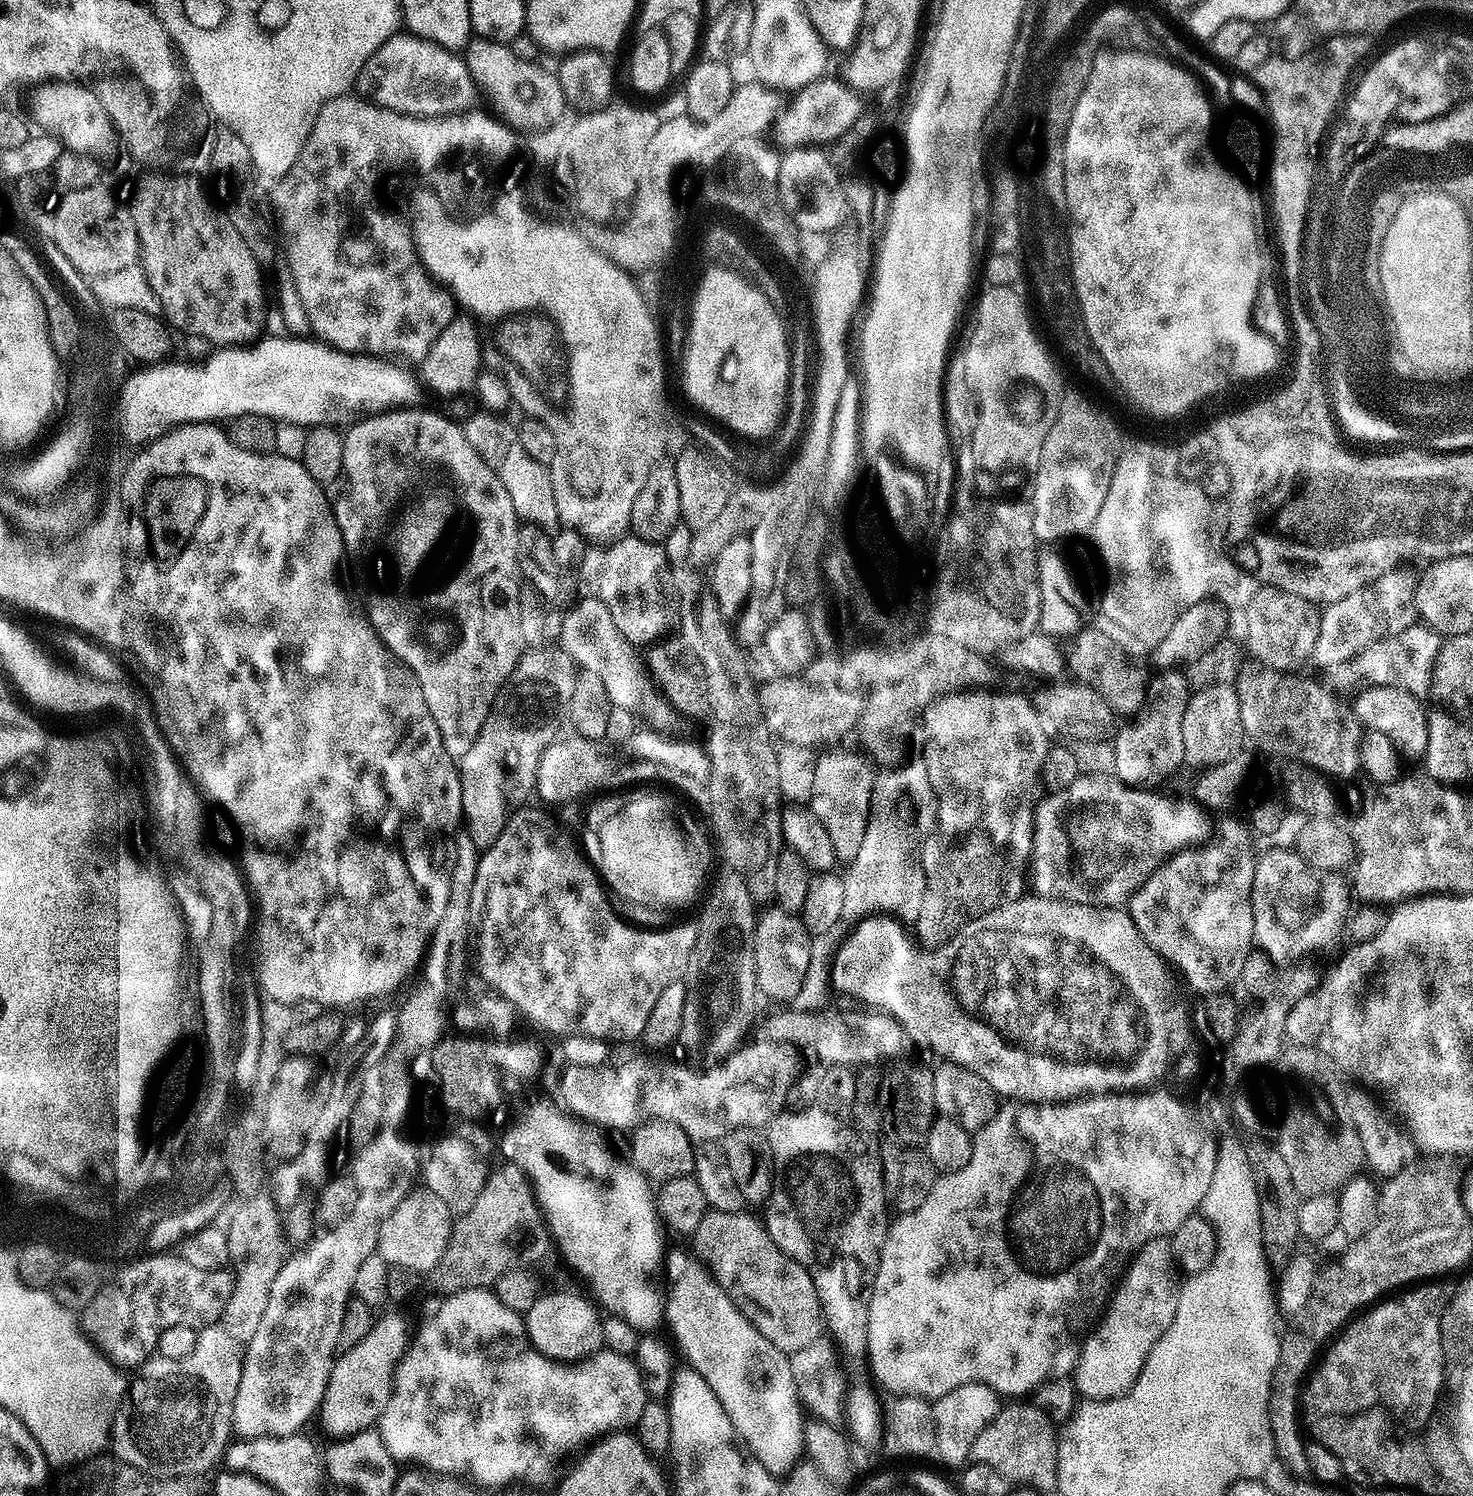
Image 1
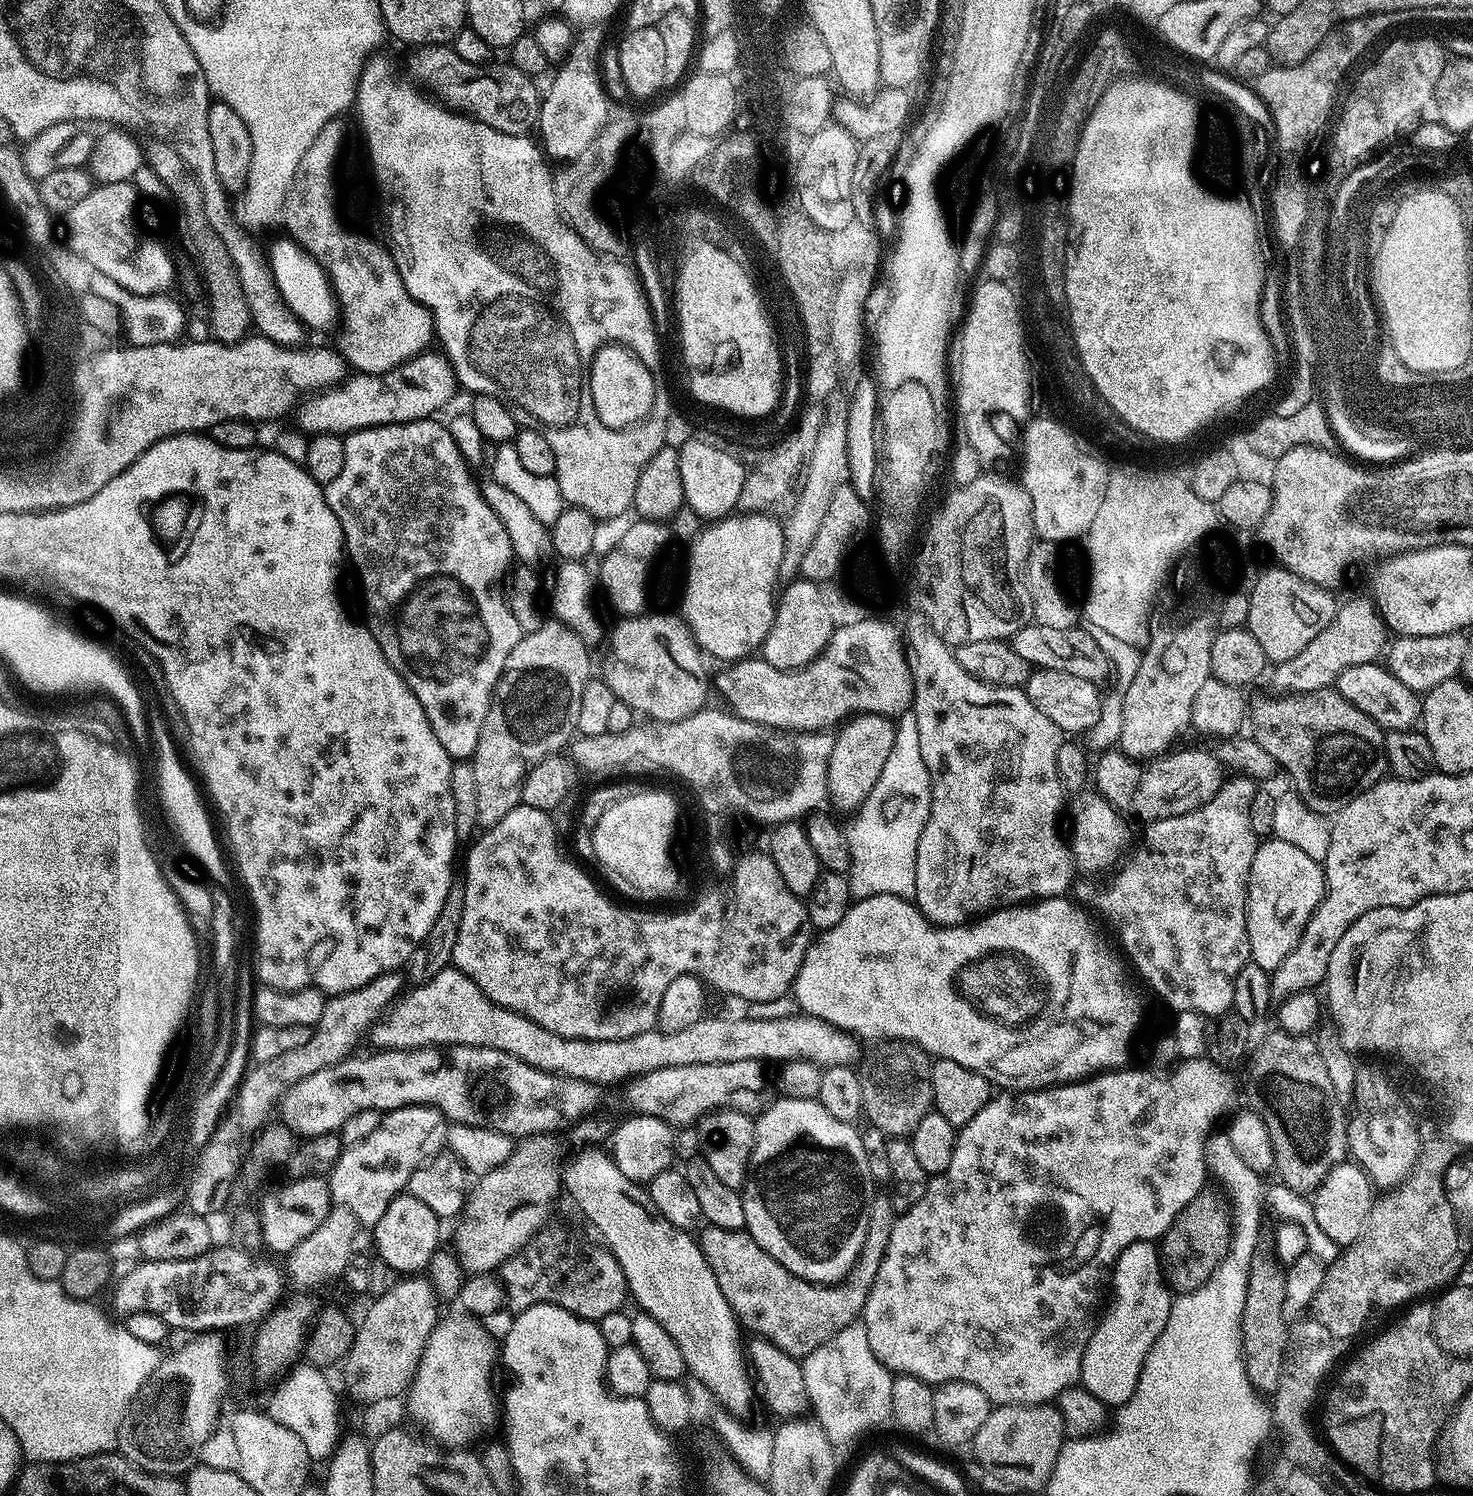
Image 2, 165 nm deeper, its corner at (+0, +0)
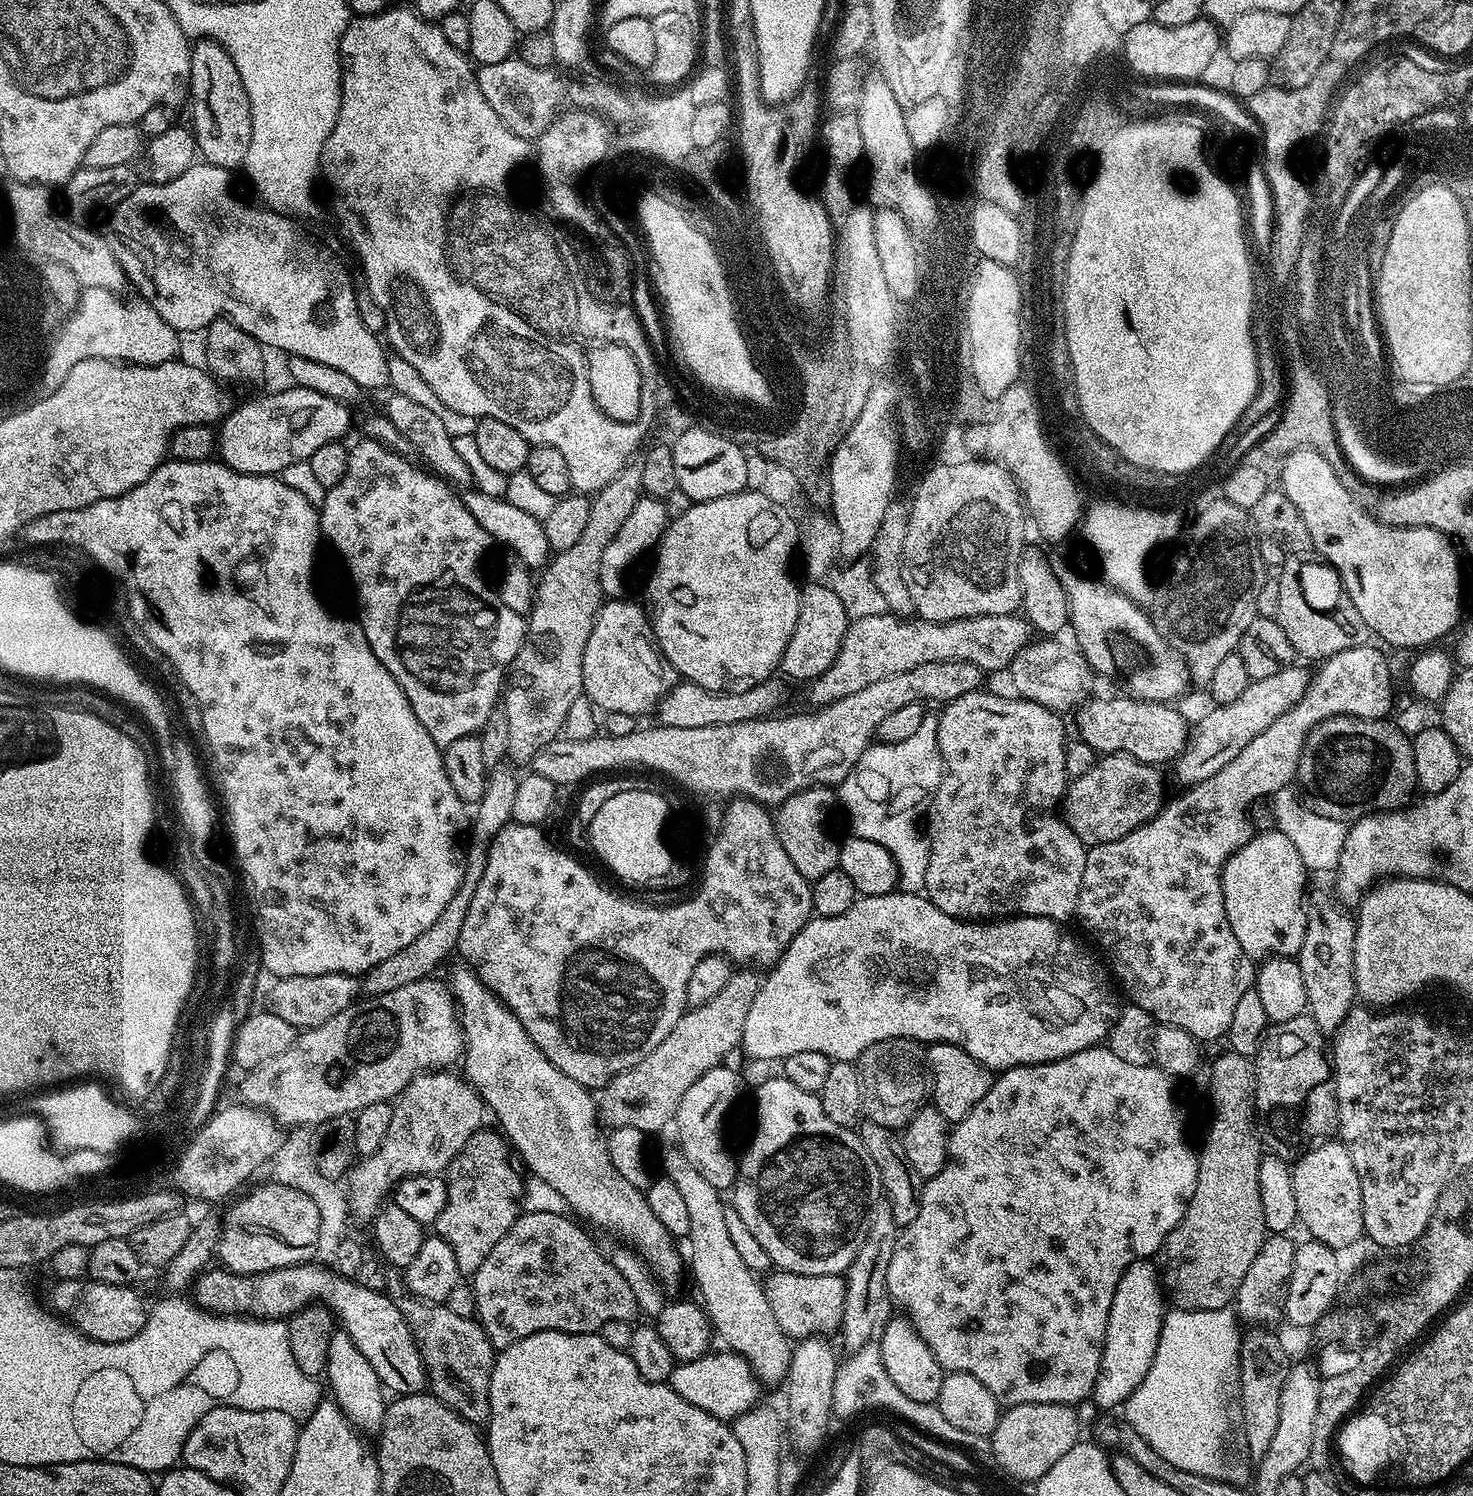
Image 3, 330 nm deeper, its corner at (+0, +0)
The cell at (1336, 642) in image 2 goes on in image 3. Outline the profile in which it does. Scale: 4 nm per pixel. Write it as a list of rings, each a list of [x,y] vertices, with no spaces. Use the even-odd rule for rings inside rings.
[[[1285,666],[1278,670],[1278,674],[1270,674],[1270,678],[1253,680],[1246,686],[1246,690],[1234,702],[1216,704],[1200,720],[1200,725],[1195,725],[1191,733],[1184,753],[1176,757],[1174,767],[1176,776],[1184,783],[1184,786],[1191,786],[1210,778],[1210,774],[1218,774],[1226,762],[1234,762],[1274,718],[1282,718],[1302,694],[1306,694],[1306,686],[1310,679],[1309,669],[1301,666]]]

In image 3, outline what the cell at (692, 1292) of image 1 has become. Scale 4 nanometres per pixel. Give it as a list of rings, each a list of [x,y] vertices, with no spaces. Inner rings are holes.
[[[459,967],[453,970],[452,977],[446,980],[446,984],[456,1002],[460,1027],[464,1029],[463,1075],[479,1092],[480,1099],[490,1109],[491,1115],[492,1112],[496,1115],[496,1120],[500,1123],[499,1131],[506,1137],[515,1155],[524,1159],[523,1167],[528,1167],[528,1172],[533,1177],[554,1186],[562,1194],[567,1207],[581,1221],[593,1220],[598,1227],[625,1240],[624,1244],[635,1249],[657,1281],[674,1283],[680,1276],[681,1253],[679,1256],[672,1249],[674,1238],[666,1226],[654,1218],[647,1195],[641,1189],[630,1186],[630,1182],[626,1182],[626,1178],[614,1170],[614,1162],[610,1162],[608,1153],[608,1138],[598,1119],[598,1104],[593,1093],[574,1082],[574,1078],[566,1078],[566,1074],[562,1074],[562,1070],[558,1070],[558,1066],[554,1066],[554,1062],[550,1062],[550,1058],[538,1050],[536,1043],[526,1034],[522,1022],[518,1022],[508,1006],[485,987],[471,968]]]

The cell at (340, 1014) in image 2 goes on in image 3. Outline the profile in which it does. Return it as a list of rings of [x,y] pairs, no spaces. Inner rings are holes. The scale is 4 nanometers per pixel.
[[[500,763],[488,773],[488,782],[482,798],[474,806],[470,816],[470,827],[466,832],[466,851],[464,854],[464,874],[454,898],[442,914],[434,921],[430,930],[422,930],[410,946],[398,950],[398,954],[378,962],[362,977],[362,988],[369,997],[390,994],[390,990],[398,990],[398,986],[410,986],[410,982],[429,979],[432,972],[448,955],[457,951],[456,943],[462,934],[462,922],[466,922],[466,910],[470,910],[470,902],[474,898],[474,890],[478,890],[478,882],[482,882],[482,873],[486,870],[486,858],[490,854],[490,846],[499,832],[512,820],[514,810],[514,793],[518,791],[520,776],[515,767],[507,768],[507,763]]]

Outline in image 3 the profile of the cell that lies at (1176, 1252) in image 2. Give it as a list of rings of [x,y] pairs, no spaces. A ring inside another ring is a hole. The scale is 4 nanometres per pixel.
[[[1231,1050],[1210,1064],[1212,1073],[1206,1089],[1212,1103],[1212,1121],[1204,1136],[1204,1145],[1198,1148],[1198,1182],[1180,1225],[1164,1240],[1158,1253],[1158,1271],[1162,1291],[1172,1308],[1182,1310],[1218,1310],[1227,1308],[1235,1301],[1238,1286],[1250,1270],[1250,1262],[1258,1258],[1266,1239],[1264,1215],[1262,1214],[1262,1194],[1258,1194],[1258,1166],[1262,1159],[1262,1141],[1254,1123],[1256,1111],[1256,1066],[1249,1057]]]

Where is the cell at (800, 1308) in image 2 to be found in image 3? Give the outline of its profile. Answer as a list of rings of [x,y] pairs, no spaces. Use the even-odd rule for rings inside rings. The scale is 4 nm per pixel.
[[[772,1270],[763,1277],[766,1301],[774,1312],[774,1319],[789,1341],[807,1340],[809,1336],[828,1338],[839,1333],[842,1322],[842,1306],[846,1306],[844,1276],[830,1274],[794,1274]]]

